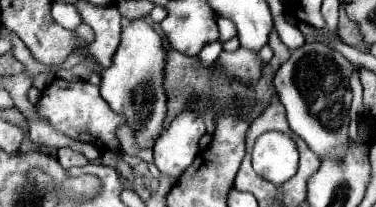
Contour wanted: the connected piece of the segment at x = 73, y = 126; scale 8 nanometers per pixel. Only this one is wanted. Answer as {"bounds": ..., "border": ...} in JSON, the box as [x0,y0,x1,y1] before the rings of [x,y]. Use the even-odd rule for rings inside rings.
{"bounds":[35,78,125,150],"border":[[[55,78],[41,94],[39,102],[35,104],[37,116],[47,120],[57,132],[99,146],[101,150],[119,150],[119,140],[115,138],[117,126],[125,124],[125,118],[121,114],[115,114],[109,104],[99,94],[97,86],[91,86],[89,82],[67,82]]]}

